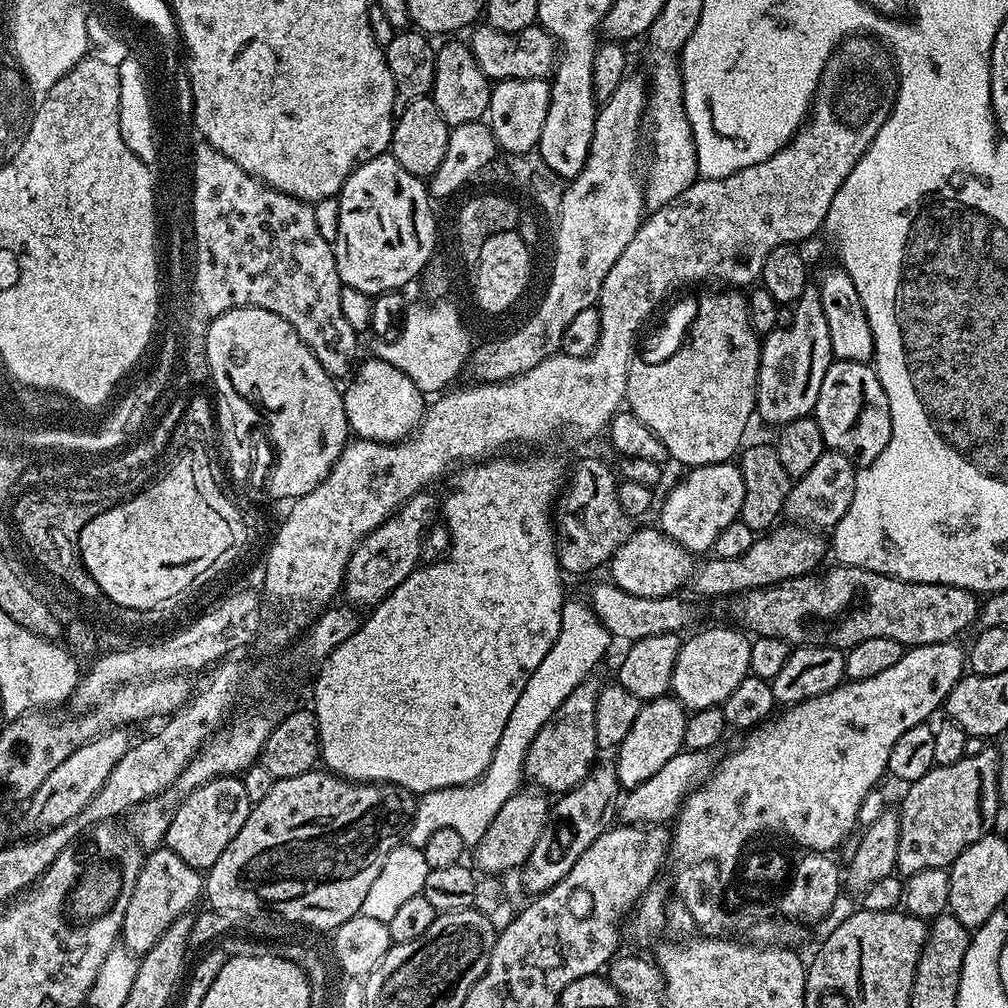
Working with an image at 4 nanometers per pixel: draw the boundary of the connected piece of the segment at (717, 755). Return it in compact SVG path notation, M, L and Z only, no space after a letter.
M719 747L708 748L704 752L682 750L654 774L654 778L646 778L638 786L627 789L618 804L618 816L625 824L641 826L664 826L680 811L684 800L696 788L699 788L713 772L722 759Z

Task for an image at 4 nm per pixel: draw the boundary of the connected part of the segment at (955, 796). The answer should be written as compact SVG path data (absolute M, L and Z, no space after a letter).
M986 746L980 753L973 756L963 756L958 762L954 762L950 766L933 766L926 774L922 774L922 778L911 781L907 785L908 788L904 792L904 801L898 805L900 814L900 826L898 828L898 860L896 862L896 872L901 877L907 878L910 874L918 874L918 870L934 870L935 868L948 868L958 858L958 854L962 854L962 850L966 850L966 846L970 846L970 842L978 842L978 838L989 835L993 831L992 823L996 820L996 811L1002 808L998 790L998 774L999 774L999 754L997 749L992 746Z

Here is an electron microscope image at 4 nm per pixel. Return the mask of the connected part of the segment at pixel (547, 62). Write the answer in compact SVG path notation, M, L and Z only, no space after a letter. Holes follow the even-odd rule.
M487 22L471 29L466 43L474 54L478 66L482 66L482 74L486 74L489 81L521 80L534 78L543 80L551 77L558 59L556 41L548 31L539 26L533 26L517 32L500 32L492 28ZM481 27L481 28L480 28Z

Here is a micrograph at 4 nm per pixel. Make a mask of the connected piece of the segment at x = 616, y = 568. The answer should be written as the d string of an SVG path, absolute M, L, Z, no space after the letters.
M637 527L622 546L612 555L611 583L616 584L626 594L638 594L638 598L662 598L679 593L680 587L689 583L694 571L694 556L682 545L674 542L660 531L659 527Z

